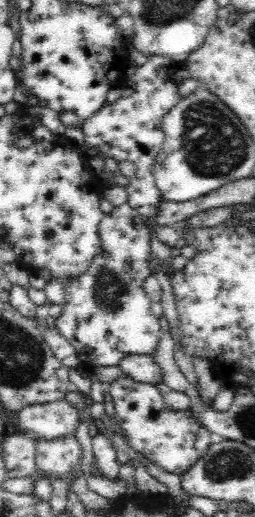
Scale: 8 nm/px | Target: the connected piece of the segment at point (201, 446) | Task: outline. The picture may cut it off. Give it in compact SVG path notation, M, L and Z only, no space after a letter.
M124 377L111 383L109 395L115 405L115 421L123 429L125 442L149 462L163 470L181 475L187 472L215 440L202 426L192 410L172 410L165 405L162 393L149 383L136 382Z

